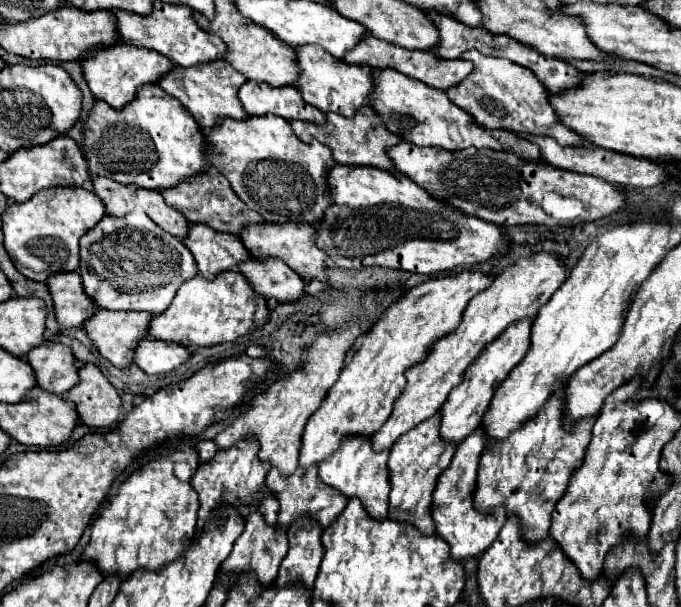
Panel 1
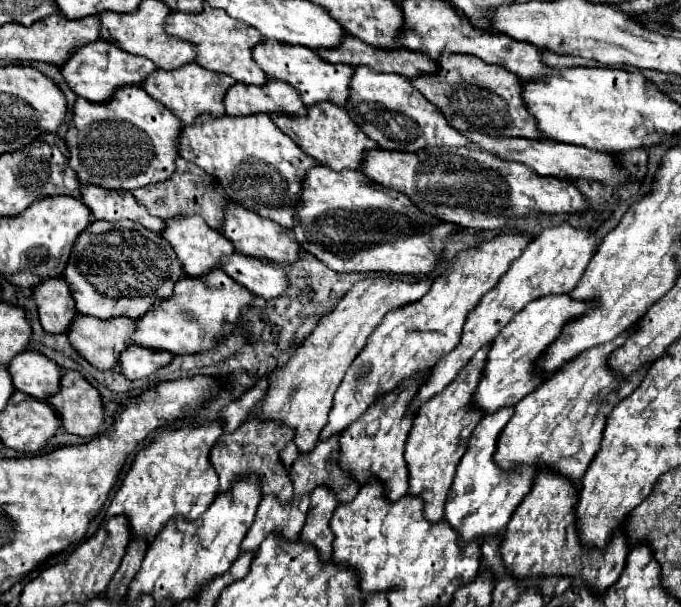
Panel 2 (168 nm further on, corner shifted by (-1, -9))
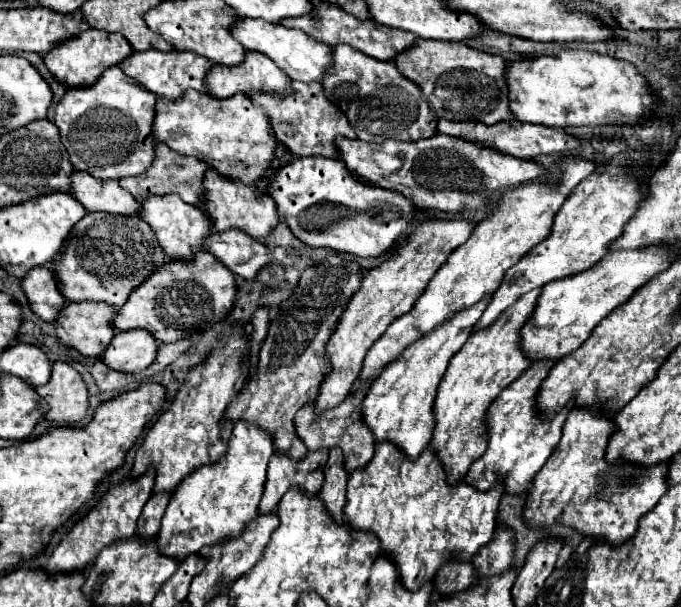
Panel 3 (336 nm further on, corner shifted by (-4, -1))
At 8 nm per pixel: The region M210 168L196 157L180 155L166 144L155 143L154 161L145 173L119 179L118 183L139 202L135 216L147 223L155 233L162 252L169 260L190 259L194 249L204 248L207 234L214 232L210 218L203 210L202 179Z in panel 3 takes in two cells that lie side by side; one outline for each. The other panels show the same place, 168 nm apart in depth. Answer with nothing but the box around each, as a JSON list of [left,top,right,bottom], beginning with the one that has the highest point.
[[118,142,210,208],[136,195,214,260]]

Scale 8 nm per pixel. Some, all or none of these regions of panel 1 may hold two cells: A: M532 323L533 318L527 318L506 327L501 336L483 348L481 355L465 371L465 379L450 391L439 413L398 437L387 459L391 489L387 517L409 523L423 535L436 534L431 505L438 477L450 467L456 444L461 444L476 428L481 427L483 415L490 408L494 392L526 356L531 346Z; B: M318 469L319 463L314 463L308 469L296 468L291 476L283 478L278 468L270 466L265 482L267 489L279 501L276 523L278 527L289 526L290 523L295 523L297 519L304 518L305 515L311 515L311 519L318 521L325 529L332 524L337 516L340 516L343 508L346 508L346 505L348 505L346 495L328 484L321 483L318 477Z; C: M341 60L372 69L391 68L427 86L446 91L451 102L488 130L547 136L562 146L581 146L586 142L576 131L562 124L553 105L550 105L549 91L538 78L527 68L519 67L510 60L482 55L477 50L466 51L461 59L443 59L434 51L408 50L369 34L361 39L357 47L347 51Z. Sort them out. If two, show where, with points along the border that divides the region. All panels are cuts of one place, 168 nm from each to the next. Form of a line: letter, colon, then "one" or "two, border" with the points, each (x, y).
A: two, border (439, 414), (438, 433), (455, 444)
B: one
C: two, border (461, 59), (468, 60), (472, 64), (472, 70), (464, 79), (445, 90)

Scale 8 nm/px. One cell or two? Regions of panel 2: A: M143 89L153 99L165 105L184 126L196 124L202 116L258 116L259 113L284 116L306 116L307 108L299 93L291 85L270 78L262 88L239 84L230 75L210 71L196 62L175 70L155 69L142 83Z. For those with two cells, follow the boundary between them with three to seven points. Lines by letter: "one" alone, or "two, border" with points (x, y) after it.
A: two, border (235, 81), (226, 91), (223, 100), (226, 115)

